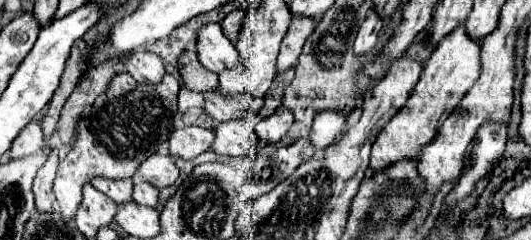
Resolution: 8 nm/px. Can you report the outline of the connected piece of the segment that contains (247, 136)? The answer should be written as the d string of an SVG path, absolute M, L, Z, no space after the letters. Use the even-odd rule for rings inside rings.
M241 118L237 122L215 124L213 152L219 156L247 156L257 146L255 118Z

